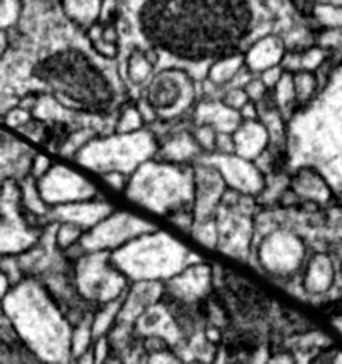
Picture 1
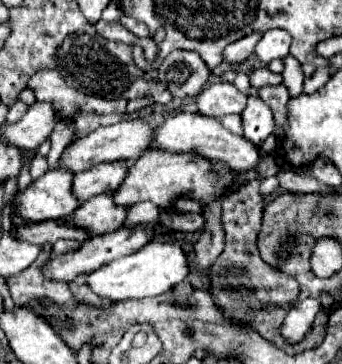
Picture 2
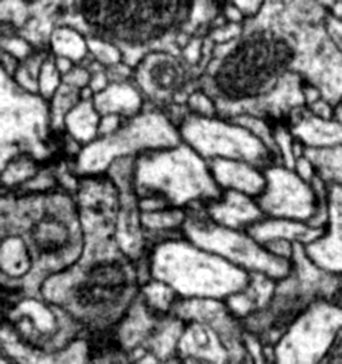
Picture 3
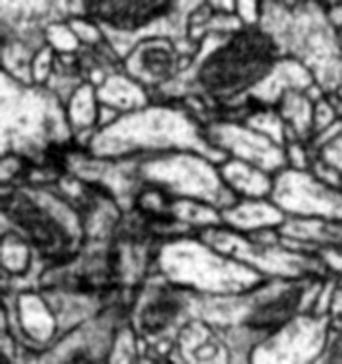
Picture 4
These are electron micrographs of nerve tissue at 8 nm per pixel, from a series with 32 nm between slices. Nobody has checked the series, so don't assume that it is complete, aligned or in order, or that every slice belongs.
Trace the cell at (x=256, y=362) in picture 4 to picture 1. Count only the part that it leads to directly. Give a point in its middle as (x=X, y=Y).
(x=35, y=319)

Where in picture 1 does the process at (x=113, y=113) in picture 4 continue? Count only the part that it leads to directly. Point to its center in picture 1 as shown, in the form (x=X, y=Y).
(x=222, y=143)

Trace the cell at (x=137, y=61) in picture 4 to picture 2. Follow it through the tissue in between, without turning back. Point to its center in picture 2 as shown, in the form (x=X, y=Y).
(x=182, y=73)

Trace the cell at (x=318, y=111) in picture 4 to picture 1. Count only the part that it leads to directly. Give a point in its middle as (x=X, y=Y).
(x=17, y=116)

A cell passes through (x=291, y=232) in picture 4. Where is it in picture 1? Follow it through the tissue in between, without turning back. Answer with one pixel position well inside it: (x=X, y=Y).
(x=86, y=214)

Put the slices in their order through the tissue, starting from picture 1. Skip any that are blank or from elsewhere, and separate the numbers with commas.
1, 3, 2, 4

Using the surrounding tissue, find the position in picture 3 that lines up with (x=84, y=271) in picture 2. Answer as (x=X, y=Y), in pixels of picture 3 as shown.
(x=257, y=271)

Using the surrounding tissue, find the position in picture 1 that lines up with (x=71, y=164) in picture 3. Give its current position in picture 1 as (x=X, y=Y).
(x=260, y=181)

